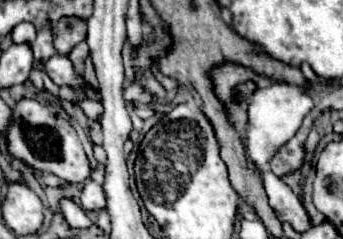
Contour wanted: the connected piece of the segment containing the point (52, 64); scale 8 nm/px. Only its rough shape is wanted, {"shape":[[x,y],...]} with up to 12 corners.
{"shape":[[52,56],[46,72],[58,86],[80,90],[84,78],[68,56]]}

